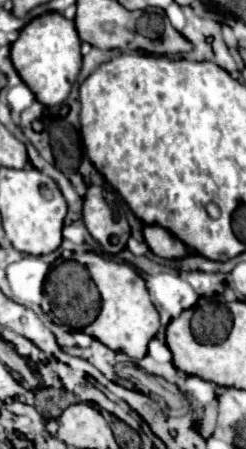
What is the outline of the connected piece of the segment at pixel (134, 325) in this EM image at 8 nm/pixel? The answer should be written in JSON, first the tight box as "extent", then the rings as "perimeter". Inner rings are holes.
{"extent":[72,252,160,360],"perimeter":[[[74,252],[72,258],[90,270],[90,276],[96,282],[100,296],[102,296],[102,310],[100,310],[98,318],[90,326],[84,328],[84,332],[88,336],[100,340],[108,348],[112,348],[116,352],[124,352],[126,356],[130,356],[134,360],[144,358],[148,352],[148,342],[156,336],[156,332],[160,328],[160,316],[150,300],[150,294],[144,286],[144,280],[140,278],[140,274],[128,264],[104,260],[102,256],[98,256],[94,252],[82,252],[82,254]]]}

